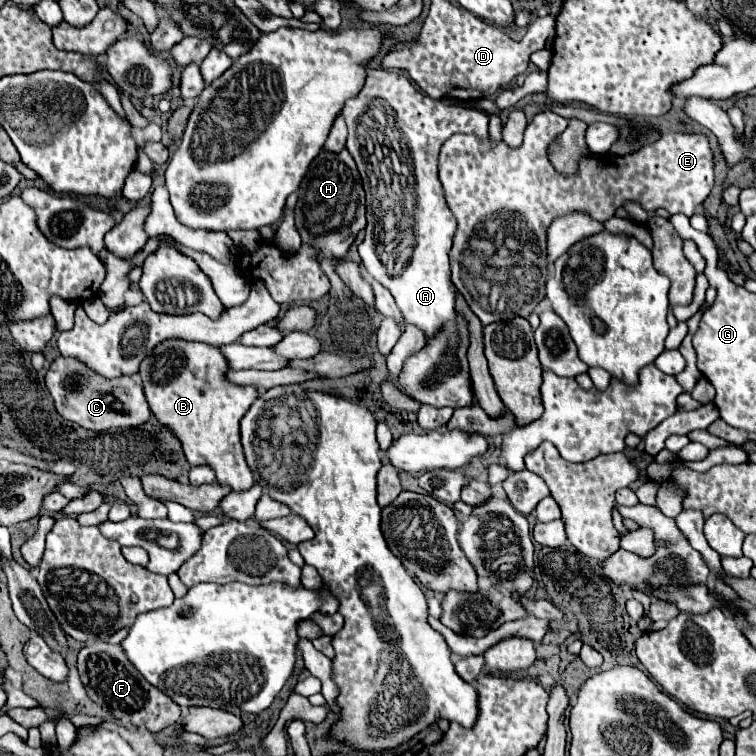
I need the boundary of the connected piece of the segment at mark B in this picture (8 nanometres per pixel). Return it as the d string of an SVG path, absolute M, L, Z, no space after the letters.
M166 340L158 344L140 364L150 410L160 424L168 426L180 438L188 462L192 466L210 464L218 484L230 486L232 492L244 492L254 486L254 478L244 460L238 424L258 398L258 390L254 386L230 384L224 378L226 370L228 364L218 348L184 340Z

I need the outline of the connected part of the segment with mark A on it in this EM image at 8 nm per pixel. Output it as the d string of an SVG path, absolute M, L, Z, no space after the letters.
M366 68L366 82L364 82L362 90L354 98L346 100L346 104L342 108L342 116L346 118L346 124L348 124L346 148L350 150L352 158L358 164L366 192L370 192L370 182L366 176L366 164L360 154L362 146L356 136L356 126L358 126L358 118L368 112L368 108L370 108L368 104L376 98L376 94L380 94L380 98L394 110L396 128L402 132L406 146L408 146L408 152L410 152L410 158L412 158L414 178L416 178L416 182L414 182L414 190L416 190L414 240L416 242L414 242L410 260L404 262L404 268L390 268L390 262L382 262L380 258L376 258L374 240L372 240L370 232L364 234L364 240L358 246L358 252L360 252L360 258L362 258L368 274L390 290L390 294L394 296L406 322L414 324L416 328L422 328L426 342L430 342L446 326L446 322L456 320L454 286L450 282L450 264L448 264L448 252L452 248L456 220L446 204L442 184L438 180L440 148L454 134L476 134L476 136L480 136L480 140L486 140L488 138L488 116L478 110L472 110L472 108L450 106L450 104L444 104L442 100L428 98L400 72Z

